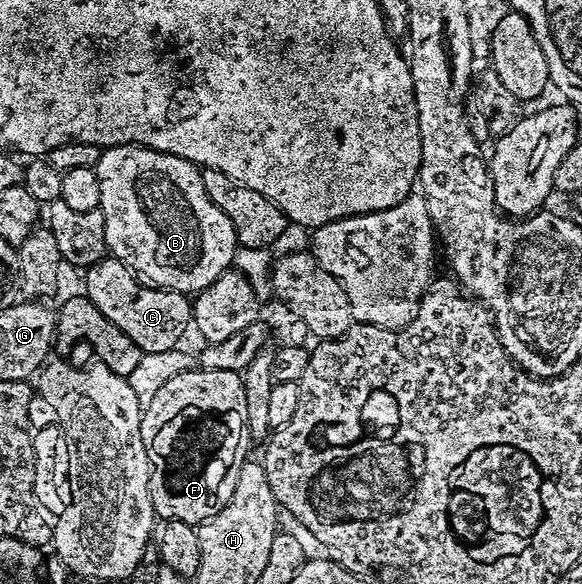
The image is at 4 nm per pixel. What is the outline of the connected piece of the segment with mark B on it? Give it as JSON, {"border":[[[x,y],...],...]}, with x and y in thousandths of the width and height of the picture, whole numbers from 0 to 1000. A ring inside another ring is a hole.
{"border":[[[201,247],[170,259],[165,293],[172,312],[168,354],[179,366],[179,408],[187,437],[246,481],[290,493],[294,500],[338,503],[400,454],[402,430],[411,423],[405,394],[392,366],[357,339],[342,283],[241,247]]]}

